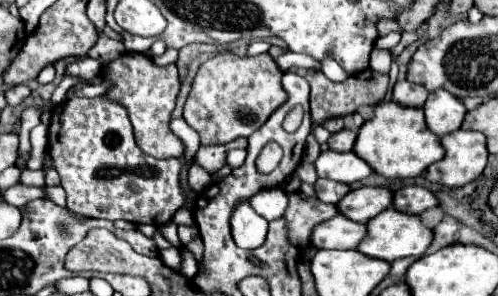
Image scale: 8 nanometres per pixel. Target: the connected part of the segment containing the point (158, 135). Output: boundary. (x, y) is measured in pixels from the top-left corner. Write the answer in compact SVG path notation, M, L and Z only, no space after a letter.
M124 53L118 59L104 65L102 79L112 83L102 97L122 103L122 107L128 111L136 143L144 153L158 159L178 157L184 153L182 141L170 131L170 119L176 105L176 95L180 91L176 63L160 67L142 53Z

